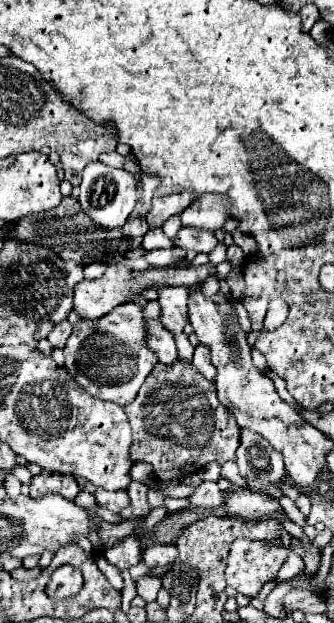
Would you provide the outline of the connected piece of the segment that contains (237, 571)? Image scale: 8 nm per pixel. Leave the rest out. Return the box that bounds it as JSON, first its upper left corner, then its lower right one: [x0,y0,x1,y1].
[226,538,288,596]

